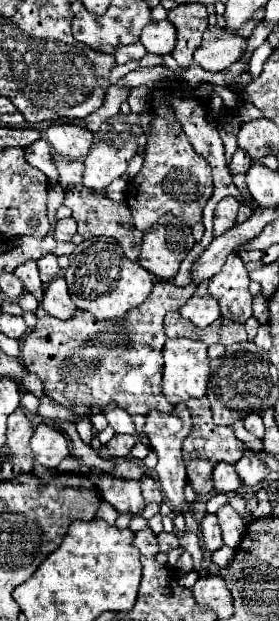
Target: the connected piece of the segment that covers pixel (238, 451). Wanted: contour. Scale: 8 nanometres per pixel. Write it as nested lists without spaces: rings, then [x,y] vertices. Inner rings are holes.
[[[206,397],[190,399],[186,403],[186,407],[192,415],[192,431],[182,443],[182,457],[184,457],[184,465],[186,465],[186,473],[188,473],[188,481],[190,481],[192,489],[200,495],[206,495],[206,493],[214,491],[214,483],[212,483],[214,465],[218,465],[218,463],[234,465],[236,461],[240,461],[244,443],[240,439],[236,439],[236,435],[232,433],[232,427],[224,427],[224,425],[214,423]]]

